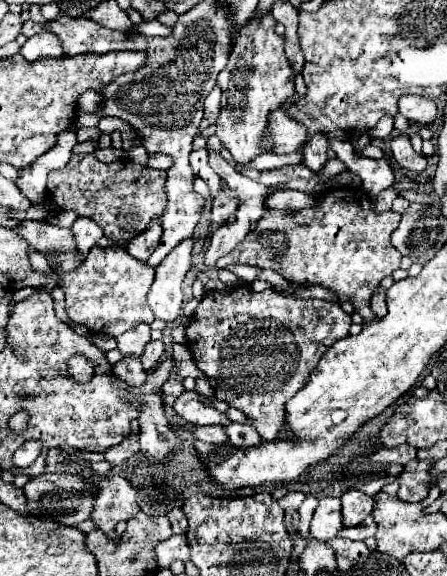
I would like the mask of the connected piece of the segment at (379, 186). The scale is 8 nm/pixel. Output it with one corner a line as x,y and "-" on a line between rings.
336,143
336,157
346,163
346,167
362,179
364,191
372,197
380,193
382,189
390,187
394,183
394,173
392,167
386,159
368,159
368,157
358,157
352,151
350,143

